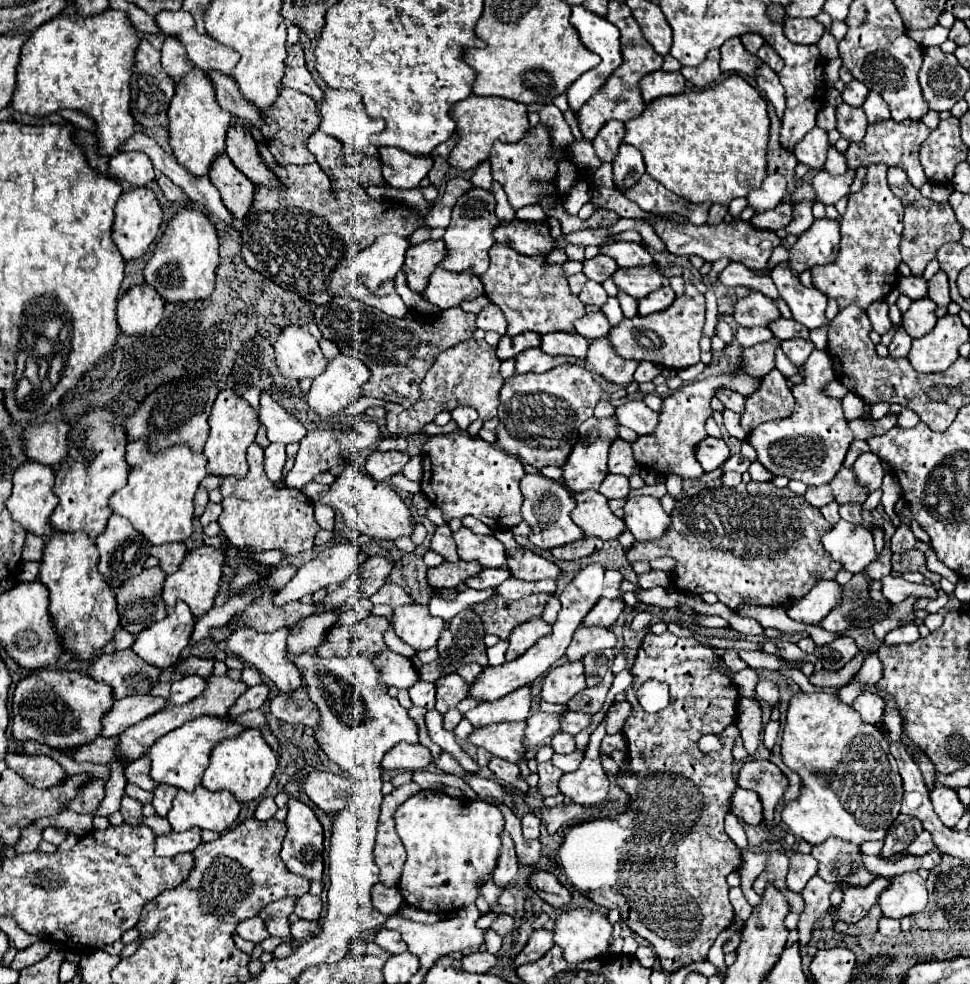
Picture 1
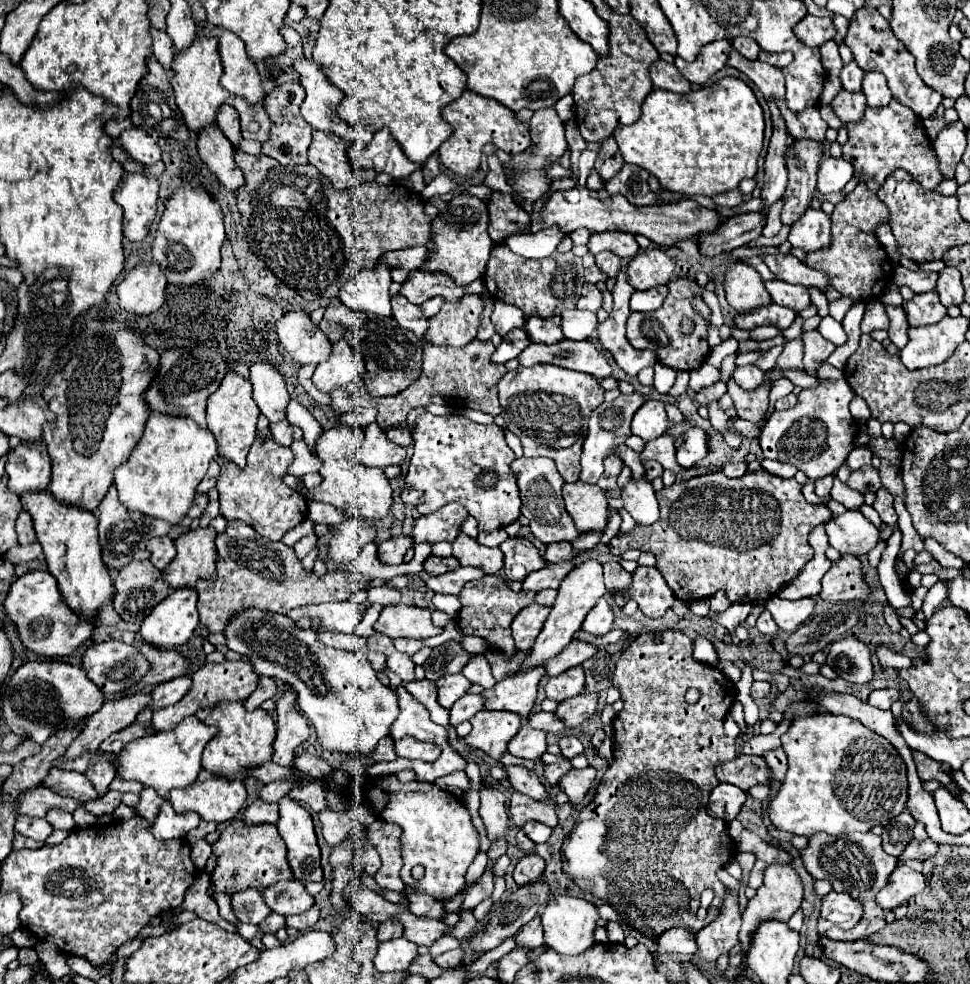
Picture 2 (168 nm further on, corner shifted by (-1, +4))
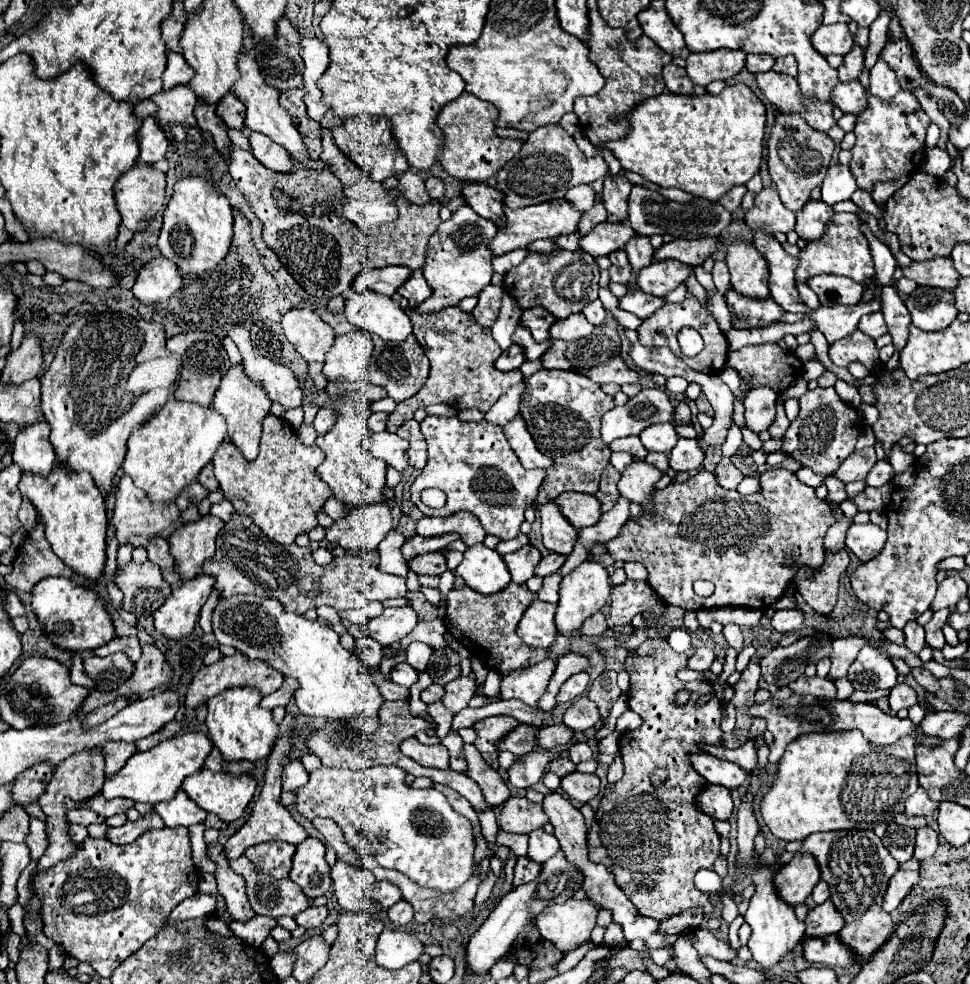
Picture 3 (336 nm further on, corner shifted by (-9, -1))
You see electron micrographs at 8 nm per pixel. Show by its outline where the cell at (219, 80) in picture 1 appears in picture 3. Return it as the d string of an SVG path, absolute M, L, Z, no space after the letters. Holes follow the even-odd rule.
M257 132L249 134L249 142L251 142L251 154L265 168L269 168L273 172L281 172L281 174L293 172L293 160L287 152L283 152L283 148L279 144L273 144L267 136L261 136Z

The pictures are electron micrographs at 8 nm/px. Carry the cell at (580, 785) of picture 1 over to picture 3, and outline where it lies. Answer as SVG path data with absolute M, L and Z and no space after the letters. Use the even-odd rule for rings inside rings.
M573 772L561 778L561 788L571 800L587 804L591 798L599 794L599 778L595 774Z

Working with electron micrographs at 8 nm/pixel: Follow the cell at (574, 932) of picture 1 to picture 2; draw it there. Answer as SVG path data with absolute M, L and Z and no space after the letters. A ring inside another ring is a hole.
M565 895L555 897L541 911L541 921L543 921L543 929L545 929L545 945L555 949L557 953L579 955L579 953L587 951L591 945L595 945L593 933L597 929L599 913L597 913L597 907L587 899L565 897Z

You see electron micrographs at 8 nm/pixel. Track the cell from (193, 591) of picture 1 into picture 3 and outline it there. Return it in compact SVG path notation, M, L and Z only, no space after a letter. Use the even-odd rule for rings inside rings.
M213 514L179 526L169 536L169 552L175 558L175 568L183 580L193 578L201 572L201 564L213 556L217 532L223 528L223 520Z

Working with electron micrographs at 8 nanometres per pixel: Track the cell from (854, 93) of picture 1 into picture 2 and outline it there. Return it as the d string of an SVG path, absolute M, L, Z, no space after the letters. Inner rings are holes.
M851 61L849 65L845 65L843 71L841 71L841 75L839 75L839 79L841 79L841 83L843 83L843 89L845 89L845 91L851 91L851 93L861 91L863 77L865 77L865 73L861 71L861 67L857 67L855 61Z

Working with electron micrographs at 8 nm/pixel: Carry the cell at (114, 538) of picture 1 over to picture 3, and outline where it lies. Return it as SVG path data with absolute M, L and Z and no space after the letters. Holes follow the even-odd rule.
M123 476L119 482L119 492L117 492L117 502L115 502L115 514L113 514L113 526L115 526L115 536L119 542L131 542L133 546L147 546L153 536L159 536L163 530L173 528L179 520L179 508L173 502L167 504L155 504L151 502L145 492L141 492L131 476Z

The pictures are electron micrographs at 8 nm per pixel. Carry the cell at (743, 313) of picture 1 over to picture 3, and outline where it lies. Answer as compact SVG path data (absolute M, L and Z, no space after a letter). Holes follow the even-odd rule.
M733 242L727 250L727 266L731 272L731 286L749 298L769 296L769 268L765 258L749 242Z

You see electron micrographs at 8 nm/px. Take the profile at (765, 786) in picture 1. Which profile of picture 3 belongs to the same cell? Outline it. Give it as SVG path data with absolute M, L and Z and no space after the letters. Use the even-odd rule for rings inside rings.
M693 752L689 754L689 762L703 780L707 780L709 784L721 784L729 790L739 788L747 778L747 772L743 768L739 768L737 764L719 760L711 754Z

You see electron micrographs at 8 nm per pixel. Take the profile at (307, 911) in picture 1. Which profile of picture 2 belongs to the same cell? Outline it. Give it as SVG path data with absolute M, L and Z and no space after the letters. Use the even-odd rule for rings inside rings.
M285 881L285 883L277 883L275 887L267 887L263 899L275 913L285 917L305 913L315 903L301 881Z

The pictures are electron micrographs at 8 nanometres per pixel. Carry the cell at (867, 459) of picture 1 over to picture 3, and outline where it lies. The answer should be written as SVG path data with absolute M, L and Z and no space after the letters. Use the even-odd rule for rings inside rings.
M863 448L863 450L855 450L851 456L845 458L845 462L835 470L835 478L839 478L841 482L849 484L855 480L865 480L865 476L869 470L873 468L873 464L877 462L875 458L875 448Z

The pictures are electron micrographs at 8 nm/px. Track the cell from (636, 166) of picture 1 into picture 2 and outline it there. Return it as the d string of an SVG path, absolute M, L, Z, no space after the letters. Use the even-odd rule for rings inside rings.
M625 163L621 167L621 171L613 179L607 181L605 189L609 195L623 195L633 205L661 203L657 197L645 197L651 191L647 177L649 177L649 173L645 169L641 169L639 165Z

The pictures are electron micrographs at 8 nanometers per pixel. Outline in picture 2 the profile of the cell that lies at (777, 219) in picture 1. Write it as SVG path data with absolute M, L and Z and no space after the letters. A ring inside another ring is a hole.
M761 211L729 217L729 223L725 223L725 231L721 231L721 235L709 235L705 243L699 243L701 253L707 257L715 257L719 253L729 253L737 247L743 247L761 237L765 223L767 215Z

